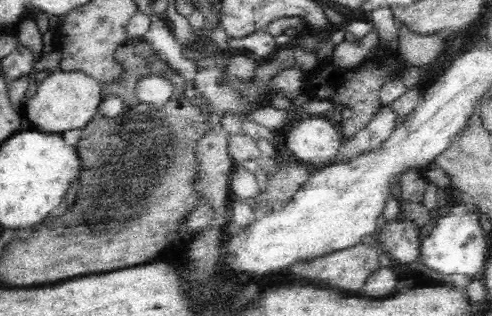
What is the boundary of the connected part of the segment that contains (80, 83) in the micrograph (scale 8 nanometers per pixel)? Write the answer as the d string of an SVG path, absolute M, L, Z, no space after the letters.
M54 71L41 82L33 85L28 97L23 102L25 122L32 122L29 127L52 134L62 134L68 130L84 128L98 114L98 105L103 101L101 83L84 71Z

